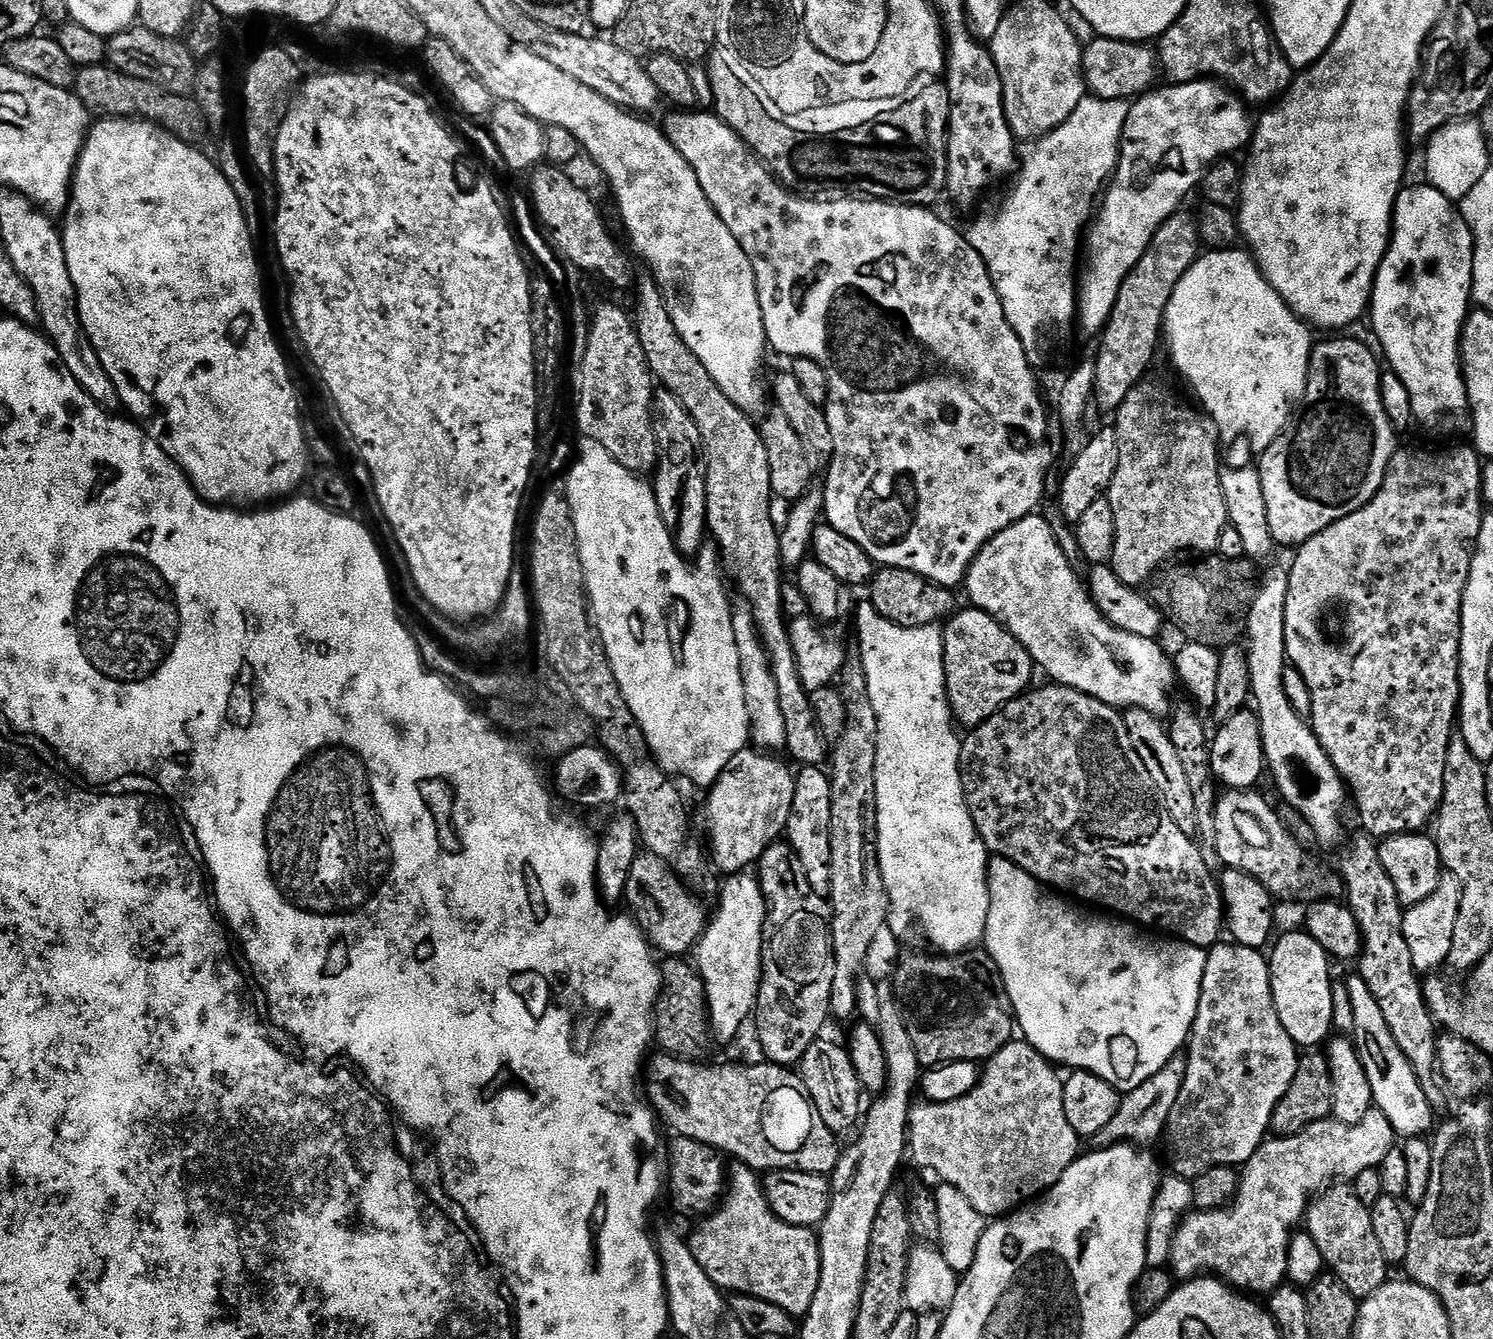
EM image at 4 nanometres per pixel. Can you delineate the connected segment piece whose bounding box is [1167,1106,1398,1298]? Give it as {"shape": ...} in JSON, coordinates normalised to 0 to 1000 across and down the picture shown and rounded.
{"shape":[[[921,826],[909,839],[900,839],[890,835],[880,838],[880,841],[875,841],[875,844],[866,848],[847,851],[844,858],[833,870],[828,895],[824,901],[814,902],[810,905],[799,904],[793,909],[784,931],[782,946],[785,953],[788,957],[795,957],[804,951],[811,951],[831,966],[849,969],[861,958],[863,951],[863,931],[867,921],[871,916],[879,894],[894,881],[904,883],[910,877],[912,877],[912,874],[924,872],[926,865],[931,862],[936,851],[935,845],[931,841],[928,832],[924,830]]]}

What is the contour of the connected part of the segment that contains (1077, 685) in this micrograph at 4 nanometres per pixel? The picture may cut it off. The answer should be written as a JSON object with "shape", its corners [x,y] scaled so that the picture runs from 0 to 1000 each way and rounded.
{"shape":[[[692,384],[662,404],[648,423],[647,440],[651,447],[650,453],[657,454],[679,473],[690,488],[692,497],[696,501],[697,499],[704,510],[722,515],[748,530],[764,529],[775,536],[782,535],[786,529],[786,524],[782,524],[782,516],[789,511],[786,491],[782,490],[774,478],[762,476],[762,473],[754,473],[754,471],[747,469],[737,459],[721,427],[707,404],[703,393],[697,384]]]}

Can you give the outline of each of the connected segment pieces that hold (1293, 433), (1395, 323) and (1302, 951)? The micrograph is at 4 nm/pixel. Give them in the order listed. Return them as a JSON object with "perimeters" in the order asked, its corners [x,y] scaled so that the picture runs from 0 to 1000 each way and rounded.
{"perimeters":[[[[887,254],[879,259],[873,296],[860,323],[843,344],[845,369],[848,369],[848,387],[855,407],[875,406],[880,399],[888,396],[888,393],[915,378],[926,363],[931,342],[936,336],[936,323],[926,303],[926,272],[920,263],[911,254]]],[[[952,136],[945,140],[941,139],[938,141],[938,146],[935,149],[935,158],[932,159],[932,179],[930,181],[928,190],[926,193],[924,200],[922,202],[922,210],[919,214],[919,226],[918,228],[918,239],[919,236],[919,245],[922,247],[922,254],[924,256],[924,262],[927,262],[926,268],[930,268],[929,274],[939,286],[942,291],[944,291],[944,303],[946,312],[949,317],[952,317],[956,323],[962,326],[975,326],[977,323],[983,323],[986,319],[986,305],[983,304],[983,292],[981,285],[981,274],[978,272],[978,250],[981,246],[981,241],[983,240],[983,234],[986,227],[986,205],[987,205],[987,178],[985,169],[981,165],[980,160],[973,150],[969,148],[962,140],[960,140],[956,136]]],[[[875,695],[863,696],[857,703],[855,701],[851,708],[849,724],[853,751],[861,772],[868,779],[869,783],[881,784],[893,773],[892,758],[894,745],[892,733],[894,727],[889,724],[891,715]]]]}

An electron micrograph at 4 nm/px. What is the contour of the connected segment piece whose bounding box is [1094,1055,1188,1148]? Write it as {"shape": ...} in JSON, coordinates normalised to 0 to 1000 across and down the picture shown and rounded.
{"shape":[[[792,788],[786,790],[784,793],[781,793],[781,796],[778,799],[776,799],[776,802],[773,802],[773,805],[768,805],[768,808],[765,808],[765,811],[762,811],[760,814],[752,816],[750,825],[749,826],[749,832],[746,832],[746,835],[735,846],[733,850],[734,857],[743,857],[744,854],[760,854],[762,856],[772,856],[774,851],[780,848],[782,836],[784,835],[784,829],[786,829],[786,823],[789,823],[789,816],[792,815],[792,808],[794,808],[794,796],[795,791]]]}

